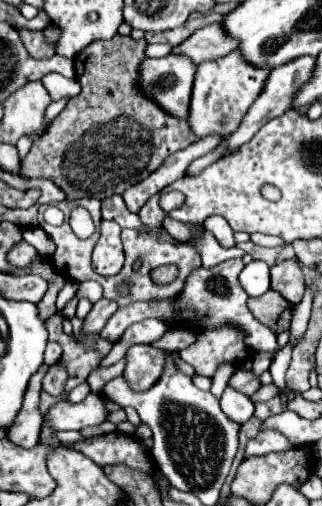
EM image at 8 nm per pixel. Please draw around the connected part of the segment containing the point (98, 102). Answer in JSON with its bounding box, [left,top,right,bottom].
[22,35,196,201]

